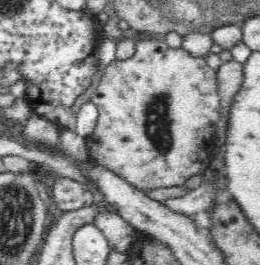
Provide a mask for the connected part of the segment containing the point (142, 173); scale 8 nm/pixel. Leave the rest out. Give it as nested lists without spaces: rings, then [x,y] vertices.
[[[137,37],[135,39],[135,55],[131,55],[129,59],[113,61],[113,64],[106,67],[97,89],[92,94],[90,101],[97,107],[99,116],[91,135],[89,149],[95,162],[105,167],[111,173],[116,173],[119,178],[125,180],[129,185],[139,189],[149,189],[158,187],[177,187],[184,185],[197,171],[205,169],[210,163],[209,152],[217,143],[216,135],[219,121],[222,119],[222,101],[218,94],[215,71],[207,64],[205,56],[195,56],[185,47],[169,47],[165,39],[157,39],[157,37]]]

